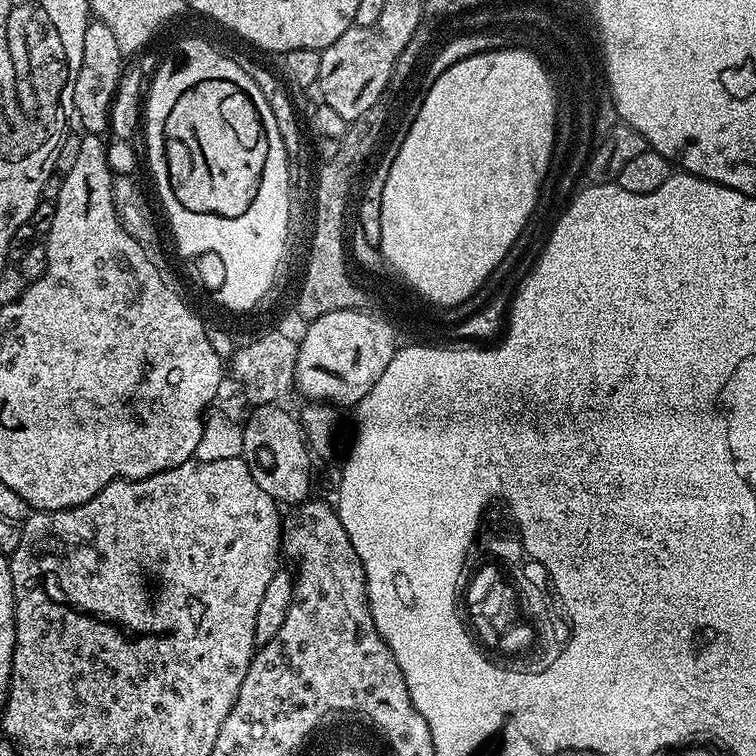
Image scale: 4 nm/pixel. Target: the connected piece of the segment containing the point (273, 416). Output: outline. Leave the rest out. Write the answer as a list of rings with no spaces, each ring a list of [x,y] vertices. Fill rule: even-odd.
[[[275,403],[262,404],[251,409],[252,417],[244,424],[242,458],[254,482],[258,482],[258,486],[262,486],[262,490],[266,490],[272,500],[281,505],[295,506],[309,495],[308,487],[312,484],[312,464],[308,461],[309,444],[304,439],[299,419],[280,407],[279,403]]]

